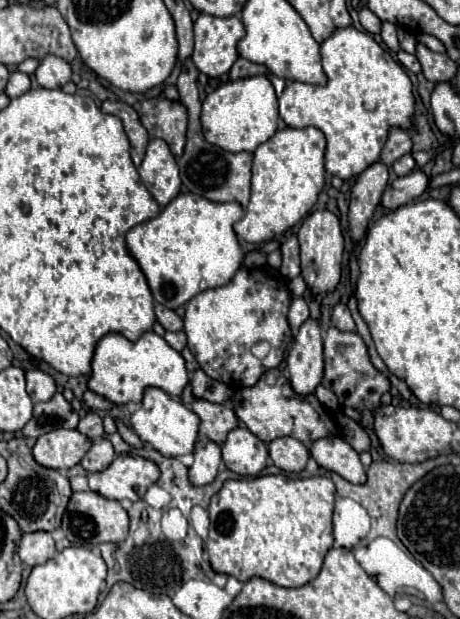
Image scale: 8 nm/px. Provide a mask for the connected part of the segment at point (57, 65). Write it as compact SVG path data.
M45 55L39 61L35 79L45 89L61 89L71 79L71 65L55 55Z

